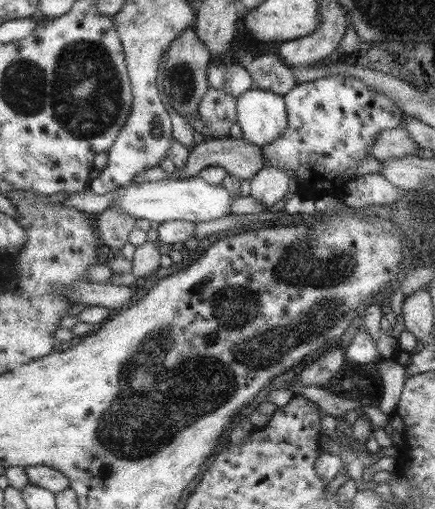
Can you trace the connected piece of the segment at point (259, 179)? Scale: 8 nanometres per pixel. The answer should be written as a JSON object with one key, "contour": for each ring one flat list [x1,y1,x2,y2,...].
{"contour":[[265,164,250,180,250,195,260,203,271,207,289,190,289,179,284,170]]}

